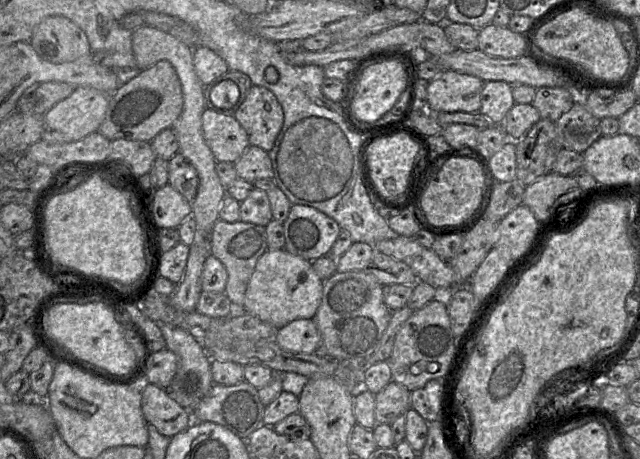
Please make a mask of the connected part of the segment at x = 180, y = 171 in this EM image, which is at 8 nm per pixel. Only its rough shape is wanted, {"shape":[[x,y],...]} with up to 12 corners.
{"shape":[[179,152],[168,161],[168,184],[193,202],[199,178]]}

